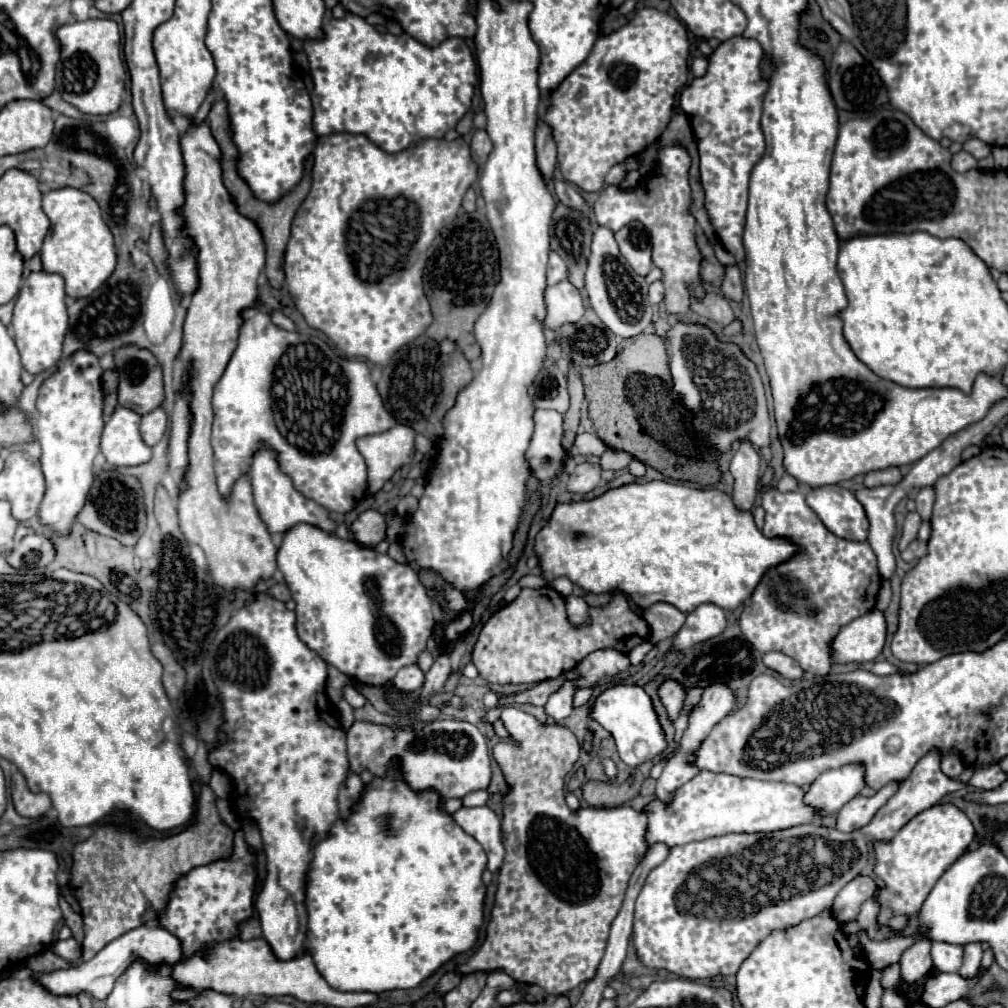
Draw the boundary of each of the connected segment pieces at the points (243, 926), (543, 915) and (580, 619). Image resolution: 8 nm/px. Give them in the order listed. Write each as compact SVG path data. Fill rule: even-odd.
M251 916L249 920L241 922L239 926L239 938L241 940L253 940L253 938L261 938L261 928L259 928L259 920L255 916Z
M503 706L501 710L501 722L503 726L509 730L511 738L517 740L517 746L513 744L507 744L507 742L499 742L495 748L493 748L493 756L495 760L499 762L505 778L507 778L507 784L511 786L511 792L505 796L503 800L503 846L505 846L505 860L503 860L503 866L499 870L499 886L497 886L497 896L495 896L495 906L493 906L493 912L491 912L491 920L489 920L489 926L487 926L487 936L485 936L485 942L481 944L481 948L477 950L477 954L471 956L471 960L467 964L461 964L459 966L459 972L465 976L465 974L475 974L475 972L493 972L493 970L503 970L505 974L509 974L513 980L517 982L523 982L523 984L537 984L541 986L547 994L551 996L559 996L557 992L569 992L571 988L591 980L597 972L597 966L605 954L605 946L607 946L607 938L609 938L609 928L611 928L611 922L615 920L615 916L619 914L619 908L621 908L621 902L623 902L623 896L625 896L625 890L627 890L627 884L629 884L629 878L633 874L633 870L637 868L639 860L643 860L643 856L647 854L647 838L645 838L645 832L647 832L647 814L645 812L637 812L633 810L631 806L623 805L621 808L579 808L577 812L569 810L569 806L565 804L565 794L563 794L563 778L567 776L567 772L573 768L573 764L577 762L579 758L579 742L575 738L575 734L569 730L569 728L563 728L563 726L547 726L547 724L539 724L531 714L515 708L515 706ZM555 728L557 728L557 774L549 772L549 768L555 770L553 762L547 762L545 758L545 750L555 746Z
M571 594L571 596L565 598L565 604L567 604L567 616L569 616L571 624L575 624L575 626L587 624L587 620L589 620L589 614L587 614L589 606L587 606L587 602L583 598Z

